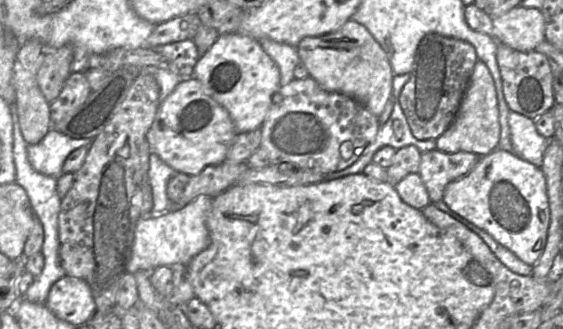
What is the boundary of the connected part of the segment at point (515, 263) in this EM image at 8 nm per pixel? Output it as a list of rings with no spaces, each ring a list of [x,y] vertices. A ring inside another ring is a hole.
[[[439,201],[435,204],[435,206],[442,210],[443,212],[449,214],[452,218],[454,218],[456,221],[462,223],[465,225],[469,230],[477,234],[489,247],[489,249],[492,251],[492,253],[497,257],[497,259],[506,266],[510,271],[512,271],[515,274],[528,276],[531,275],[533,266],[526,264],[522,260],[520,260],[513,252],[511,252],[509,249],[505,248],[501,244],[499,244],[490,234],[488,234],[486,231],[478,228],[471,222],[465,220],[455,212],[453,212],[446,204],[445,202]]]

